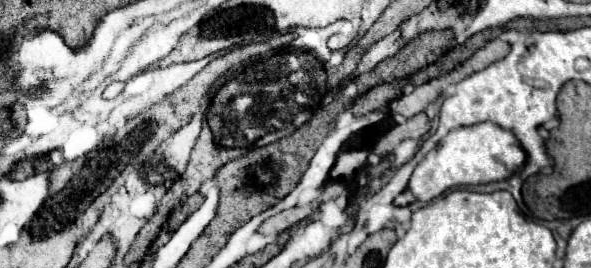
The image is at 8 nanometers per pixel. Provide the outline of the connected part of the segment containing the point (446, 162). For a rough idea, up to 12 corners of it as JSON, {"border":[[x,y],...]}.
{"border":[[491,122],[455,128],[415,168],[429,202],[505,180],[527,154]]}

